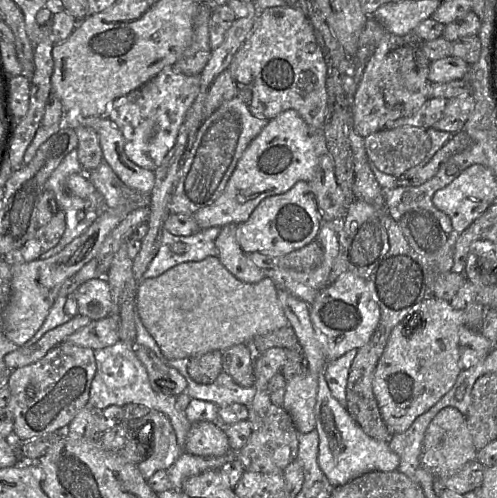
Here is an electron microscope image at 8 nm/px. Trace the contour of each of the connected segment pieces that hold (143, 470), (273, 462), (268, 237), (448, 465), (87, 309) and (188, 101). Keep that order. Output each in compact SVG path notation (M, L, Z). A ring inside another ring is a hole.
M150 412L137 420L126 421L130 430L136 430L136 437L142 428L151 424L151 441L146 458L137 467L145 480L157 471L167 470L184 451L177 442L176 433L169 418L162 412Z
M255 379L256 395L248 406L248 421L252 433L246 445L237 453L245 471L264 474L283 473L284 469L296 459L299 449L297 429L291 415L282 406L272 403L268 394L268 382Z
M298 181L285 193L262 200L248 220L236 226L236 239L246 254L261 252L280 257L314 241L322 223L309 183Z
M445 407L436 414L426 429L420 463L434 478L445 480L465 464L476 460L476 452L465 416L456 408Z
M106 277L90 279L79 285L74 292L78 302L78 315L91 321L106 318L111 313L111 293Z
M168 66L143 86L115 99L107 118L121 131L127 157L138 166L154 172L174 147L185 115L199 91L199 76L177 73Z

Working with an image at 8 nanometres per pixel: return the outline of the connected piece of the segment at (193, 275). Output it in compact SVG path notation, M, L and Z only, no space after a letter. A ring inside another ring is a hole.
M214 256L179 264L156 278L139 281L135 311L167 359L190 359L214 350L223 351L238 344L251 345L255 337L288 325L273 280L265 277L255 284L242 282Z

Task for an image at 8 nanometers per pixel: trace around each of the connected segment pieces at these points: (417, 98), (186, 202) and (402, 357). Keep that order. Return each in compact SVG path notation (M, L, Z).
M413 31L403 36L387 33L376 47L352 98L352 126L361 137L385 129L390 121L413 115L429 99L431 61L423 52L424 42Z
M238 96L224 102L205 118L182 166L168 205L169 213L194 215L201 208L215 202L223 193L242 154L268 121L254 116Z
M430 297L390 333L387 345L377 363L373 391L381 415L393 434L406 431L414 420L434 406L455 384L462 371L459 354L459 330L466 326L465 315L454 309L450 302Z

